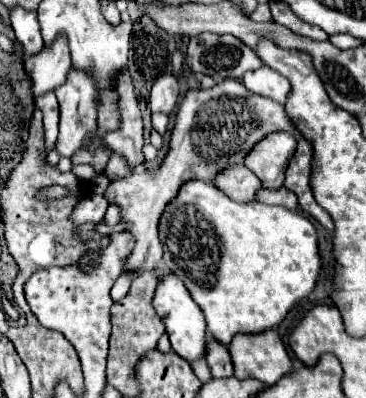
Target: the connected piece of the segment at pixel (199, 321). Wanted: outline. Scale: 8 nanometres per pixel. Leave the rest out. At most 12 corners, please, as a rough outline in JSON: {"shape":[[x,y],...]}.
{"shape":[[175,275],[151,299],[173,351],[205,357],[205,317]]}

